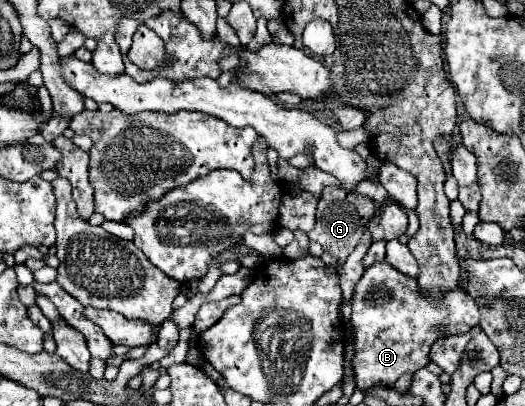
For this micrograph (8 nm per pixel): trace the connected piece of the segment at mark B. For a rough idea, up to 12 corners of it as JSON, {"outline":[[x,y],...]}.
{"outline":[[375,262],[355,286],[357,388],[427,366],[443,336],[479,324],[463,288],[425,300]]}

